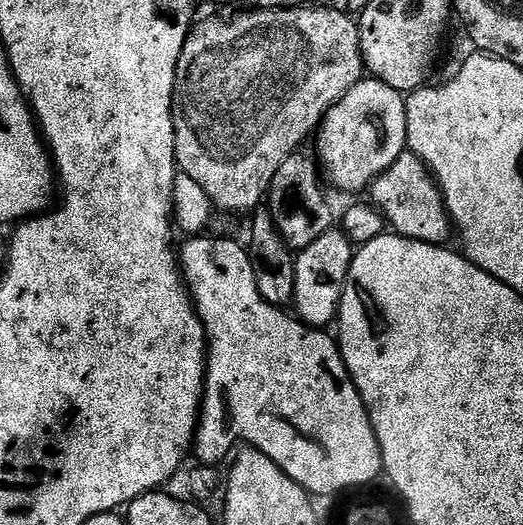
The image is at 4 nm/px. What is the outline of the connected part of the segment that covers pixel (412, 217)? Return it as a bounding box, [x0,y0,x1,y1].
[370,152,454,246]

